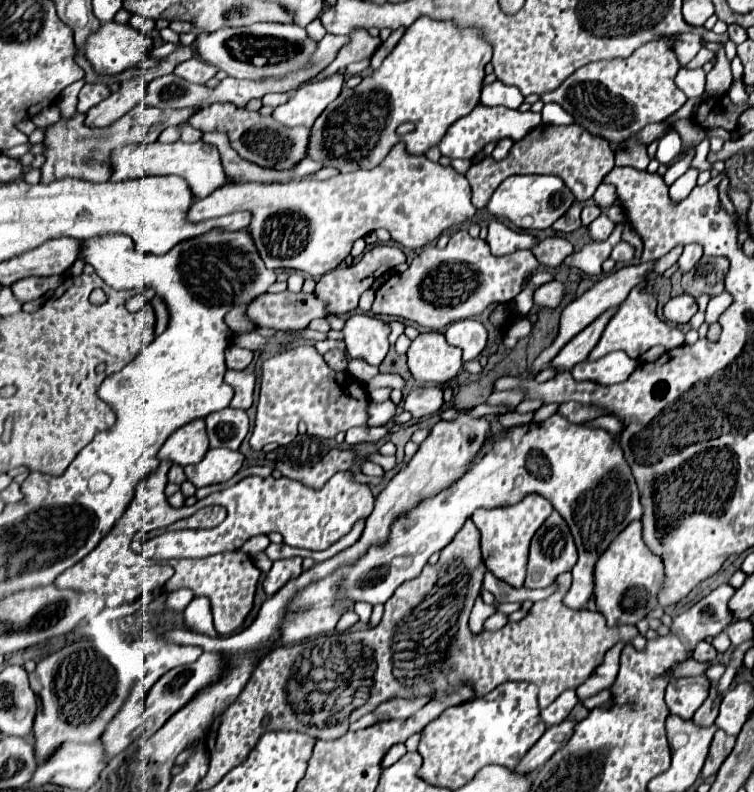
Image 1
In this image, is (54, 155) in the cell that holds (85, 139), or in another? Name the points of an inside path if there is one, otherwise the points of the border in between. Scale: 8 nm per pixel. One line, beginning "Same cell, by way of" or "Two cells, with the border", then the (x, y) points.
Same cell, by way of (71, 148)

